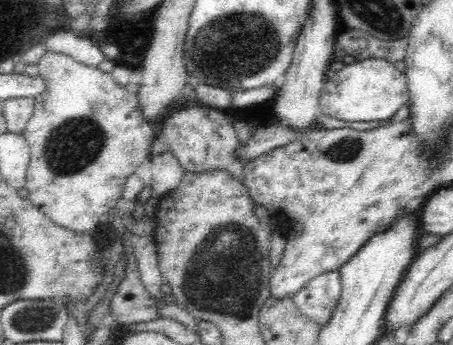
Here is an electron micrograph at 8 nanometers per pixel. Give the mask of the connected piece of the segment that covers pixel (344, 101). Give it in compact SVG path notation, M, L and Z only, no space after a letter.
M369 58L346 65L337 71L322 87L319 107L328 117L344 121L381 121L392 118L409 103L405 72L396 69L395 63Z

